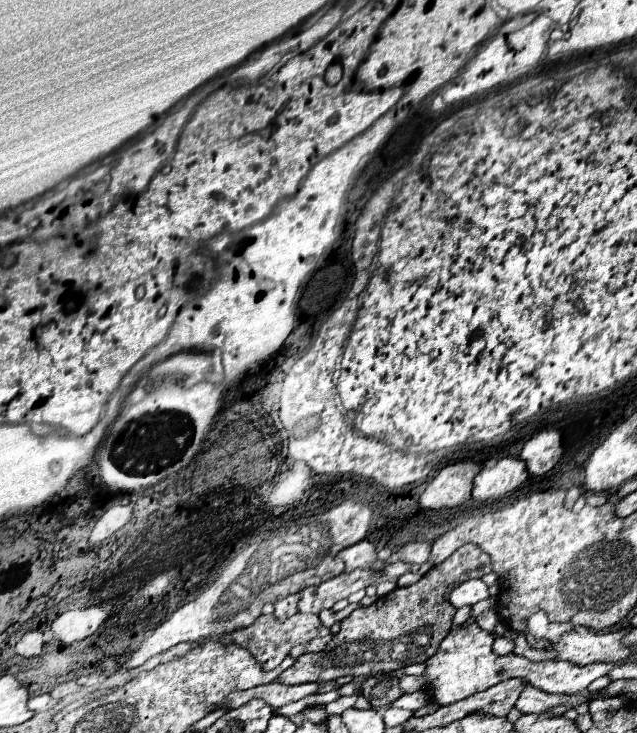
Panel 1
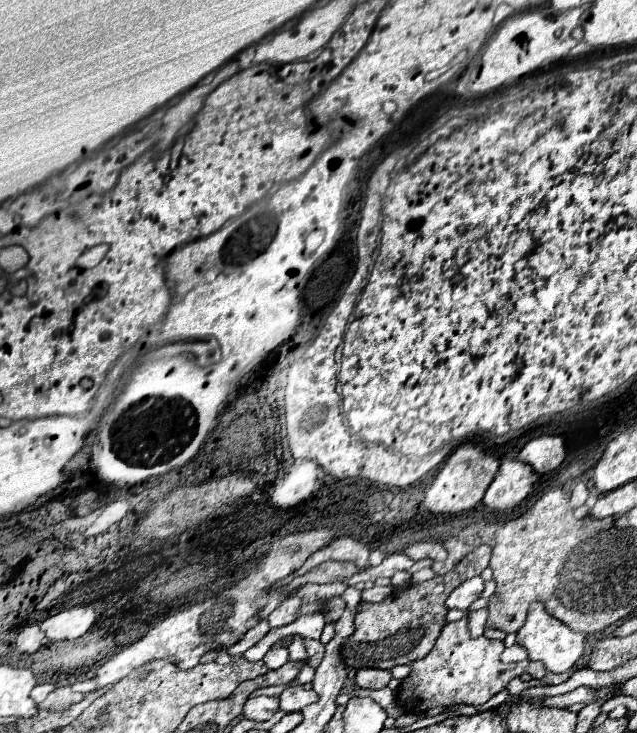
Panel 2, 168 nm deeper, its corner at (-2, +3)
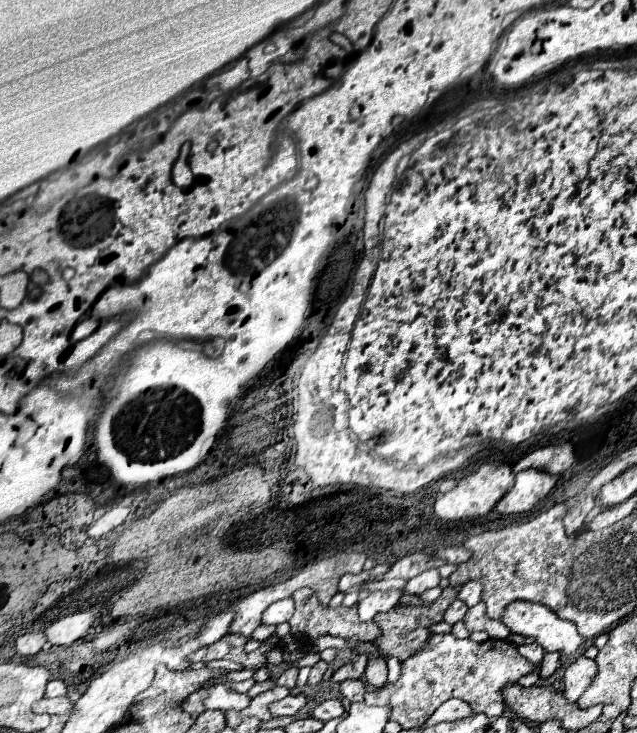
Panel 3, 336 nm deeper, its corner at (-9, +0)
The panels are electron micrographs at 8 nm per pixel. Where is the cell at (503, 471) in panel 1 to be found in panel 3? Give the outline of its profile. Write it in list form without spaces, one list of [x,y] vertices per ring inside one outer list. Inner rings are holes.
[[[534,468],[518,472],[512,490],[506,492],[502,500],[496,504],[496,512],[518,514],[532,510],[554,488],[556,480],[556,476],[550,476]]]

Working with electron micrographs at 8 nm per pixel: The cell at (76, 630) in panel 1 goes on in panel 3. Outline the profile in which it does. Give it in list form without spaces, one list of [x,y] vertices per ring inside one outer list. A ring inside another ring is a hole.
[[[88,610],[86,612],[74,612],[74,614],[68,614],[68,616],[58,618],[56,622],[52,622],[44,630],[44,634],[46,634],[46,638],[48,638],[50,644],[70,646],[76,640],[84,638],[92,624],[94,624],[92,612],[88,612]]]

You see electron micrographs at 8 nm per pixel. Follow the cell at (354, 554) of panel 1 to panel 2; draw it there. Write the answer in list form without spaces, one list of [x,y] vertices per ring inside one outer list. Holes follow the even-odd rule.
[[[339,537],[339,539],[331,541],[329,545],[325,545],[323,549],[315,551],[315,553],[305,561],[305,565],[303,565],[301,569],[297,569],[297,571],[291,573],[289,577],[277,581],[271,589],[289,585],[295,577],[305,575],[307,571],[311,571],[313,567],[317,567],[317,565],[321,565],[321,563],[325,563],[325,561],[351,561],[351,563],[355,563],[359,569],[365,569],[365,567],[369,567],[369,561],[367,561],[367,559],[369,559],[369,549],[367,549],[363,543],[359,543],[359,541],[351,539],[351,537]]]

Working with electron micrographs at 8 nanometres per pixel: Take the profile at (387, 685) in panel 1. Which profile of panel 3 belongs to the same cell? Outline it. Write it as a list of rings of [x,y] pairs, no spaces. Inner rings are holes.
[[[372,658],[368,662],[366,672],[364,672],[364,680],[376,688],[384,686],[386,684],[386,660],[384,658]]]

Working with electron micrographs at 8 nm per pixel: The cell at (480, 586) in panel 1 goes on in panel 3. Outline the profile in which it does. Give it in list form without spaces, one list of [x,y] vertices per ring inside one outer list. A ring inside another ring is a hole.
[[[454,600],[454,602],[448,606],[448,610],[444,612],[444,620],[450,622],[450,624],[456,624],[458,620],[464,618],[466,610],[468,610],[468,606],[466,606],[462,600]]]

